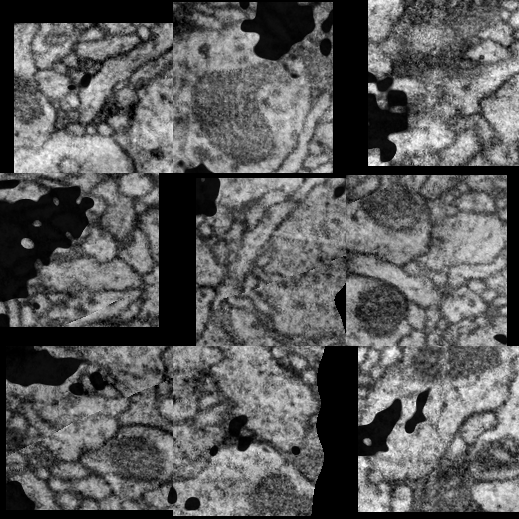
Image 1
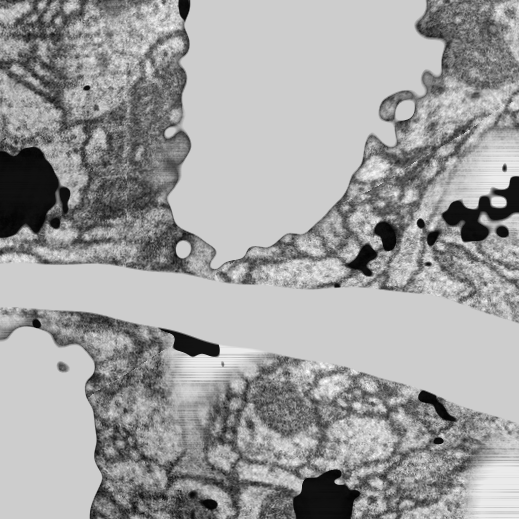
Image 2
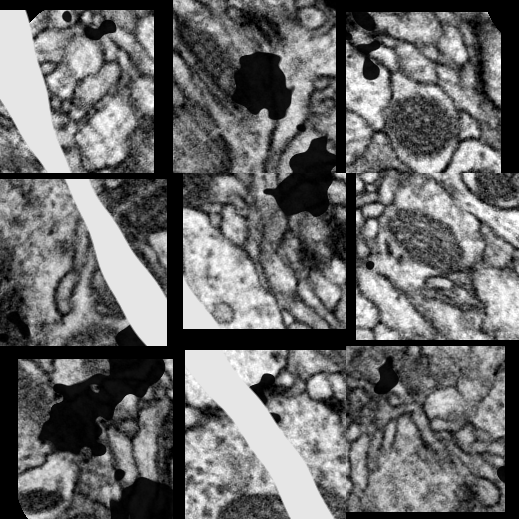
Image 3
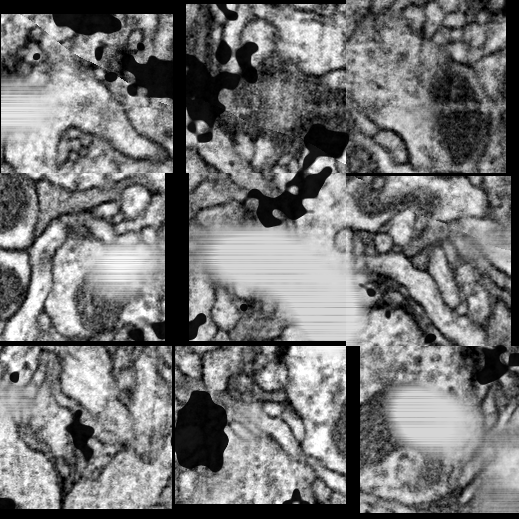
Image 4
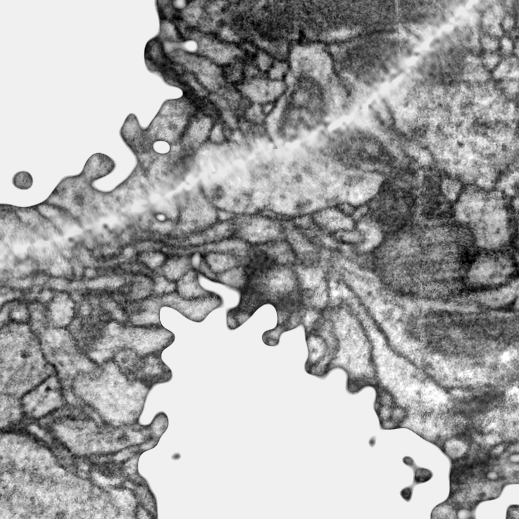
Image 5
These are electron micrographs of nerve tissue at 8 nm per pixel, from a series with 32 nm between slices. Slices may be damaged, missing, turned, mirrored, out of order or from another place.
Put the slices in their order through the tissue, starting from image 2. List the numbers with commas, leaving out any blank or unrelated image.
2, 1, 4, 3, 5

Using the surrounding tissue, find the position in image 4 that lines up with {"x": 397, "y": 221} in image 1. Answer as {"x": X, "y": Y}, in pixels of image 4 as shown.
{"x": 87, "y": 299}

